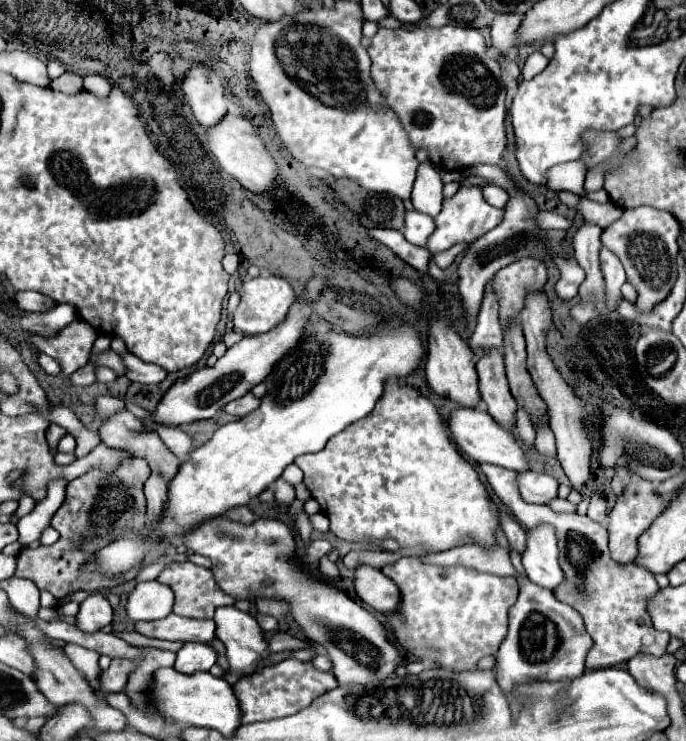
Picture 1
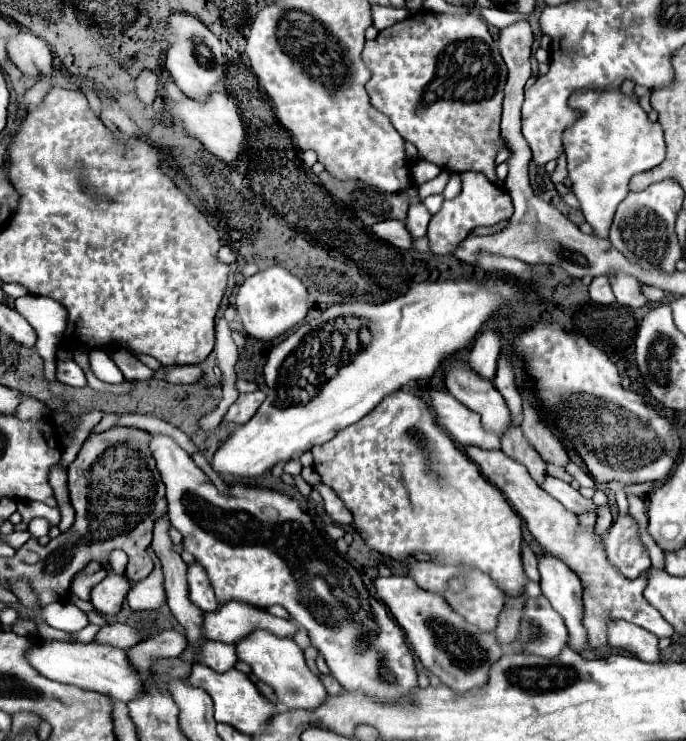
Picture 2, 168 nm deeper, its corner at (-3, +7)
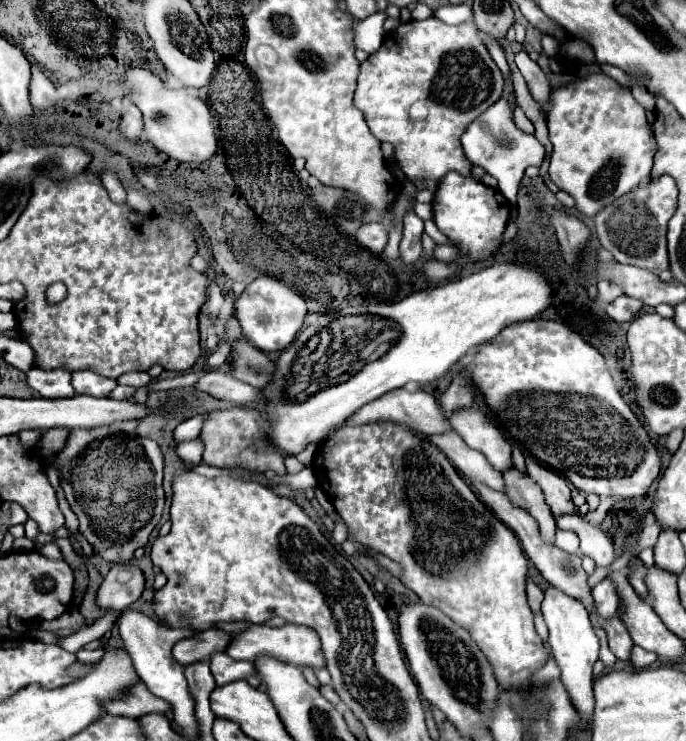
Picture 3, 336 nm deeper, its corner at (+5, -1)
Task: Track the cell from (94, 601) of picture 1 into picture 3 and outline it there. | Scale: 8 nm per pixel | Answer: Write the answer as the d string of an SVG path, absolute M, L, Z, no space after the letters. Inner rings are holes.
M114 564L106 574L96 602L100 608L128 608L144 592L144 572L136 564Z

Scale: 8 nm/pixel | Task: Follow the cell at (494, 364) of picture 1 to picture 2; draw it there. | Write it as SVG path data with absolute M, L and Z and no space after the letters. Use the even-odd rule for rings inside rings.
M510 422L510 428L506 428L506 432L502 432L502 452L506 456L510 456L512 460L524 464L530 472L530 476L540 484L546 476L546 466L544 460L538 456L538 452L534 452L534 448L530 448L530 444L526 444L526 436L522 436L522 428L516 426L514 422Z

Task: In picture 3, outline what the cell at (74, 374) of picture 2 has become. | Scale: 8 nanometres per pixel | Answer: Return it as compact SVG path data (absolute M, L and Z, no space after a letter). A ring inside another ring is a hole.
M30 368L26 372L28 386L40 392L42 398L70 398L74 396L74 388L70 384L70 372L66 370L40 370Z

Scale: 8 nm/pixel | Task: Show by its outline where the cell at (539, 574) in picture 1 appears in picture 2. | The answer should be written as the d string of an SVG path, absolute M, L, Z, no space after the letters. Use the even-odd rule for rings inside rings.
M544 552L538 556L540 588L550 600L552 608L564 618L570 632L570 648L582 652L588 648L586 630L582 626L582 584L580 578L554 554Z

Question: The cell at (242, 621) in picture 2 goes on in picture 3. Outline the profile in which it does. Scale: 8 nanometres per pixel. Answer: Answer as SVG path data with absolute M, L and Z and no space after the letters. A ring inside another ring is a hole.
M252 624L248 630L234 636L232 644L226 648L226 654L234 660L248 660L248 662L254 662L256 658L262 658L262 656L270 656L270 658L276 658L280 662L294 664L300 668L306 668L306 666L324 668L326 666L318 634L312 628L298 626L298 624L286 624L282 628L270 628L266 624Z

